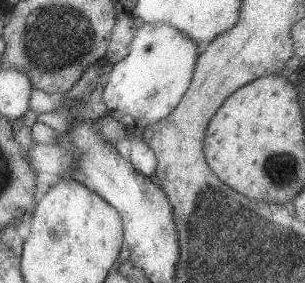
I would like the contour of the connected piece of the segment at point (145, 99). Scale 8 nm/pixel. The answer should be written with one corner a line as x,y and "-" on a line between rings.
139,23
129,54
112,64
101,98
107,114
128,131
139,131
167,116
179,104
191,82
200,48
168,24

